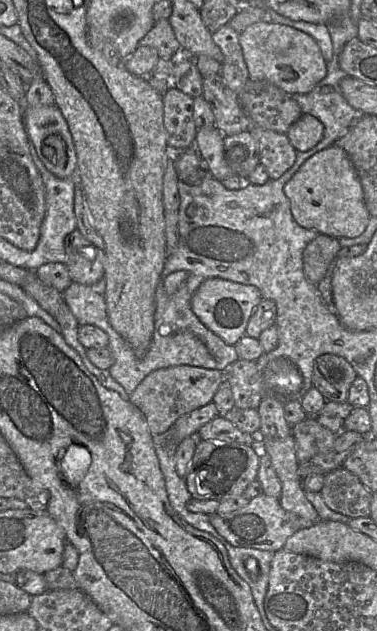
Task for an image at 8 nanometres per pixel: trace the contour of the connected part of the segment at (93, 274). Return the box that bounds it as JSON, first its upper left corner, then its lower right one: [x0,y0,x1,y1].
[64,229,104,285]

